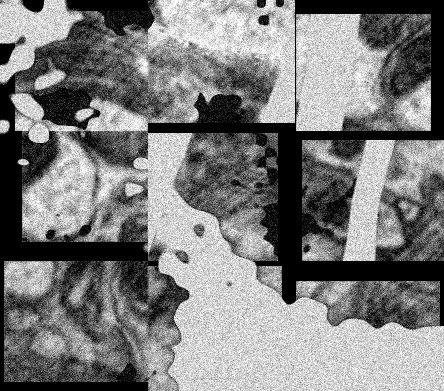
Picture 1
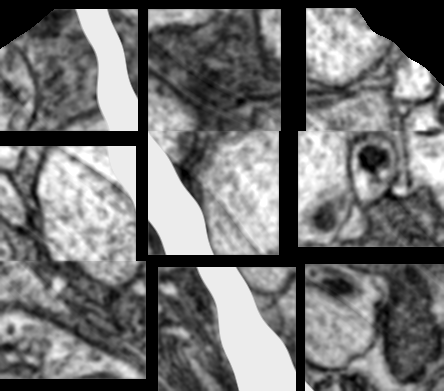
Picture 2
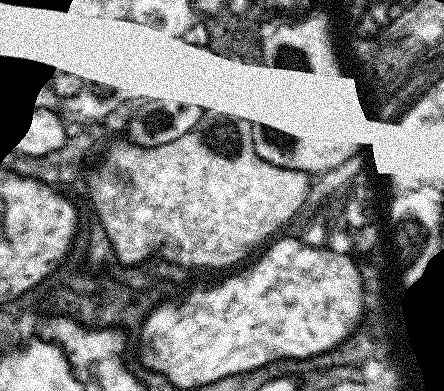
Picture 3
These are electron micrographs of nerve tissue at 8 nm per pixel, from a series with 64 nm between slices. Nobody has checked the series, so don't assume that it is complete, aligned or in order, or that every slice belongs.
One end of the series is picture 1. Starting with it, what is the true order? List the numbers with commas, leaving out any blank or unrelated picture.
1, 3, 2

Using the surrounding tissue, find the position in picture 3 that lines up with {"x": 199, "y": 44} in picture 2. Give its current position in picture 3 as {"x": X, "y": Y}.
{"x": 70, "y": 330}

